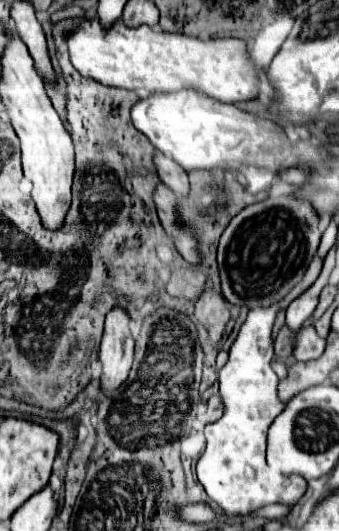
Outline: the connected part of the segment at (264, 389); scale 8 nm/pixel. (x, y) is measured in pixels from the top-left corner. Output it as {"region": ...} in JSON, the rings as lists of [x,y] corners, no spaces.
{"region":[[[313,256],[305,268],[303,280],[273,306],[257,306],[249,310],[245,324],[239,330],[237,340],[229,350],[229,360],[219,372],[219,396],[223,400],[223,416],[205,426],[207,446],[197,462],[197,478],[205,488],[211,502],[215,502],[227,514],[249,514],[267,504],[295,504],[307,490],[307,482],[299,474],[277,474],[265,460],[267,430],[271,422],[285,410],[285,402],[279,400],[279,378],[271,368],[273,358],[273,326],[279,312],[299,298],[319,276],[323,260]]]}

